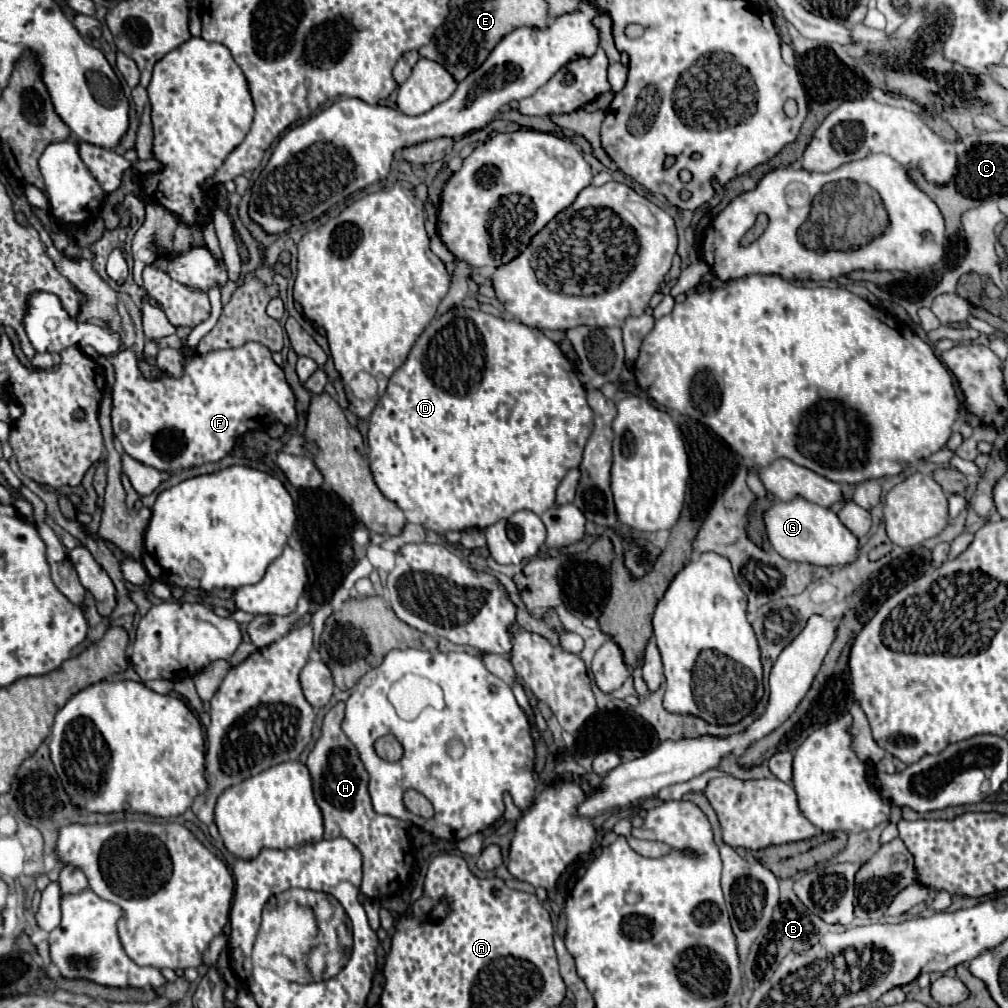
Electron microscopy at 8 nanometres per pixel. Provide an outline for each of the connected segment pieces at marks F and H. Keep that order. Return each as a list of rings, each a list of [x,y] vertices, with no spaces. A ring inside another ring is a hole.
[[[247,342],[239,348],[215,350],[209,354],[195,354],[191,358],[185,358],[185,370],[181,378],[167,374],[157,380],[145,378],[139,370],[135,352],[129,348],[119,350],[115,356],[111,356],[111,364],[115,368],[115,382],[111,386],[113,434],[131,458],[157,470],[177,472],[225,458],[233,450],[237,436],[247,434],[253,430],[253,426],[257,426],[255,430],[263,428],[263,416],[265,428],[269,428],[273,422],[281,422],[285,426],[297,422],[295,394],[287,384],[283,370],[273,362],[269,348],[259,342]]]
[[[345,704],[333,706],[325,720],[321,738],[307,758],[307,768],[313,776],[315,800],[323,812],[325,838],[347,838],[363,854],[363,884],[361,892],[371,900],[389,898],[407,880],[413,856],[407,840],[407,824],[399,818],[373,812],[371,798],[367,796],[367,772],[359,760],[359,754],[351,740],[341,730]]]

